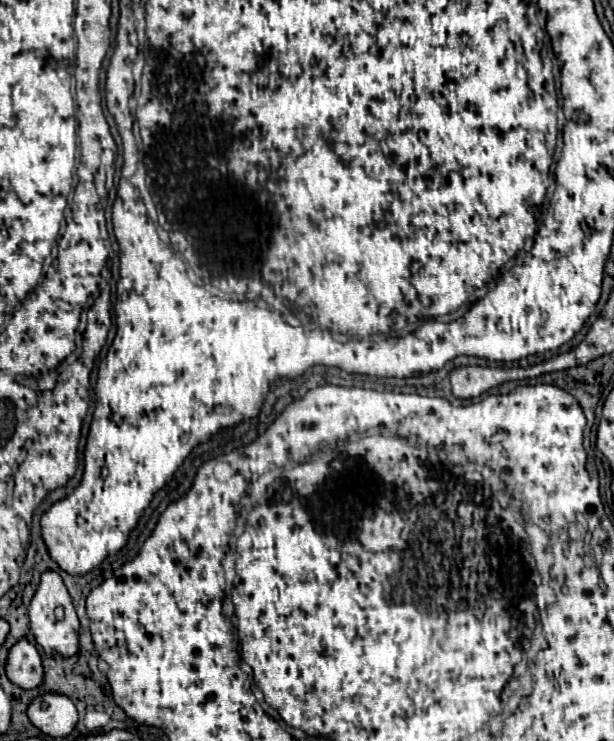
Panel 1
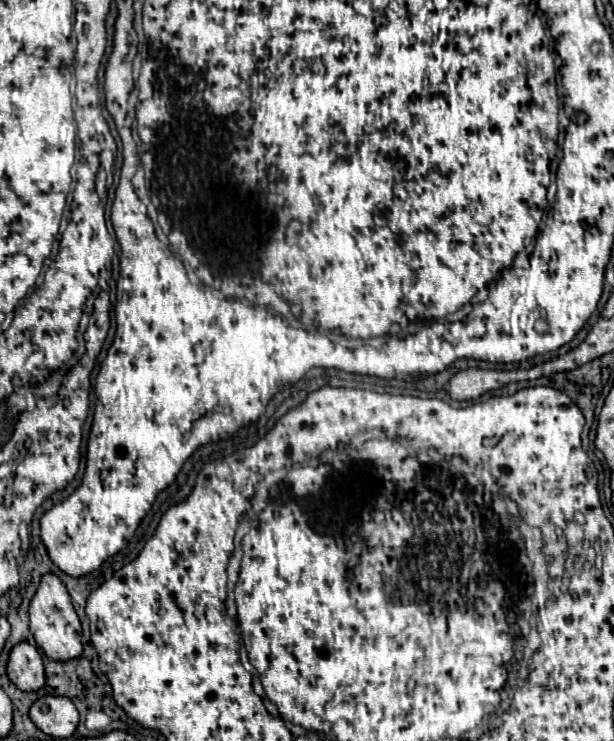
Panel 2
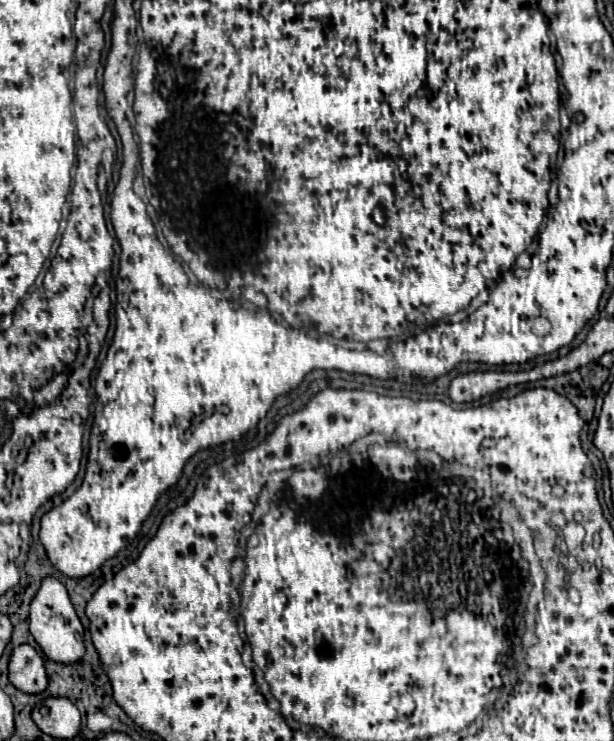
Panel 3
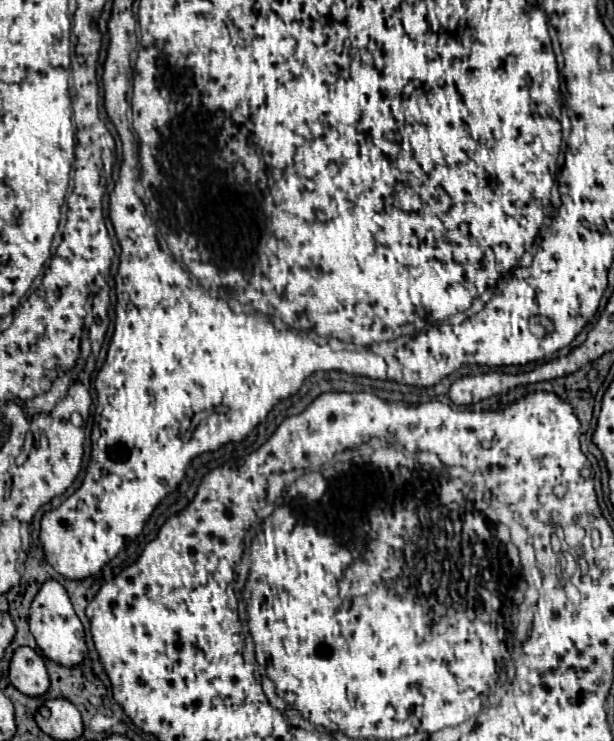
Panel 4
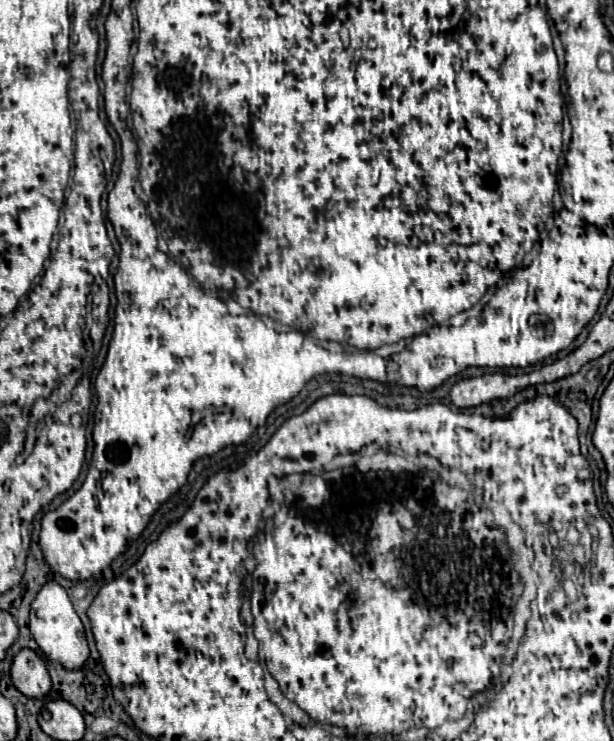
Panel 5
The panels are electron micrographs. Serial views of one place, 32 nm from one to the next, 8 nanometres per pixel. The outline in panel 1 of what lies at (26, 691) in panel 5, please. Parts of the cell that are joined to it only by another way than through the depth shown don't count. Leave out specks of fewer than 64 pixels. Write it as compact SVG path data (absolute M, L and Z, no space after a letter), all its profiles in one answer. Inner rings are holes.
M26 638L10 648L6 674L18 688L24 688L24 690L32 690L42 684L42 678L44 678L42 658L36 646L32 646Z

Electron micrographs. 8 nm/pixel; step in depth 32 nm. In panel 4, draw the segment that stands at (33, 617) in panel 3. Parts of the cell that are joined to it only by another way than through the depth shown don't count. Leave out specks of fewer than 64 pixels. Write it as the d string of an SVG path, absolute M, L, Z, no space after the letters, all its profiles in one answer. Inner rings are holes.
M46 580L40 592L36 594L32 608L30 608L30 632L36 638L36 644L40 646L44 656L66 668L74 668L82 664L82 660L88 654L88 646L84 640L84 626L80 618L76 616L64 586L58 584L56 580Z

